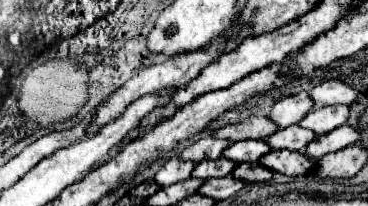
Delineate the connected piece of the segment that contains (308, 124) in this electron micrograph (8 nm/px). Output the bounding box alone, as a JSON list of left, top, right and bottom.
[299,105,349,135]

